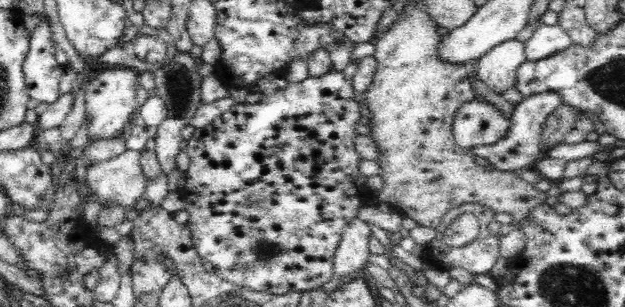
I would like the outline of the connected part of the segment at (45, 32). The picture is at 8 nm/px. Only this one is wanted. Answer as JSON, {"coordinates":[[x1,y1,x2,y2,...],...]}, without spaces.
{"coordinates":[[40,20,31,33,30,48,23,63,26,92,39,103,53,103,61,95,59,85,64,68,55,60,55,45,49,21]]}

